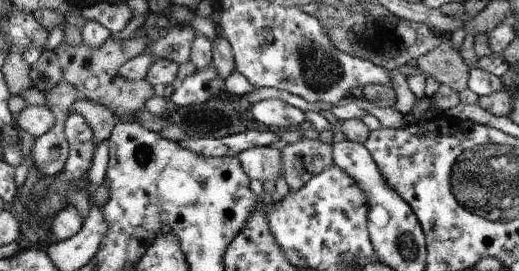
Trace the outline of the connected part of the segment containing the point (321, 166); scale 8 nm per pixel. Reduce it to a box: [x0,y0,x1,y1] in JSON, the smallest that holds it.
[280,139,333,194]

